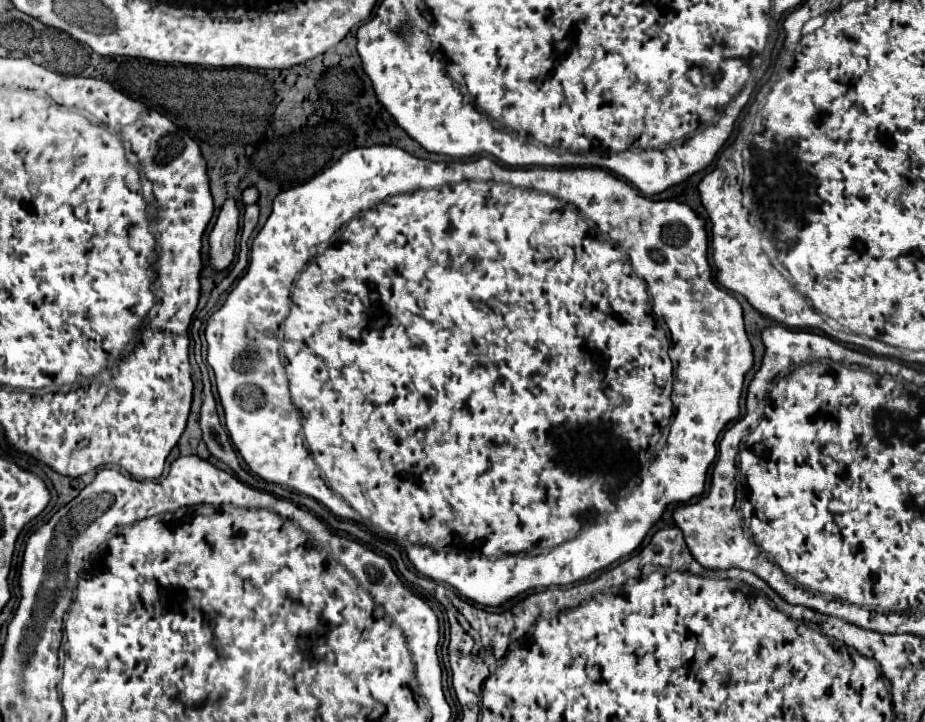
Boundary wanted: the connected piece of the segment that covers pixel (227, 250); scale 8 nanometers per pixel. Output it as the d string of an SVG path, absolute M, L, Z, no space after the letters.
M227 199L209 235L209 267L217 273L225 271L233 261L237 227L239 227L237 201Z

